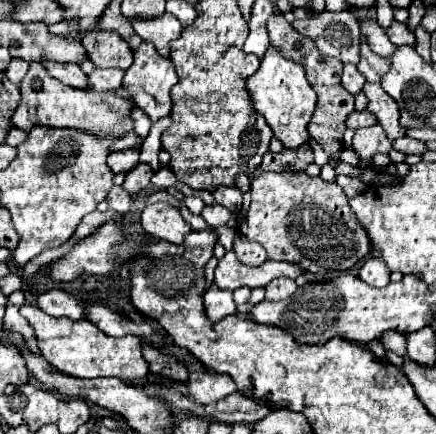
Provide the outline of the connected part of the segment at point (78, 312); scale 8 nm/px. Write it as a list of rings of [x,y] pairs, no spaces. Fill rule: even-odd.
[[[47,290],[47,292],[41,292],[37,296],[37,306],[49,314],[49,316],[67,316],[67,318],[73,318],[73,320],[79,320],[79,318],[85,318],[85,312],[83,312],[83,304],[63,292],[63,290]]]

